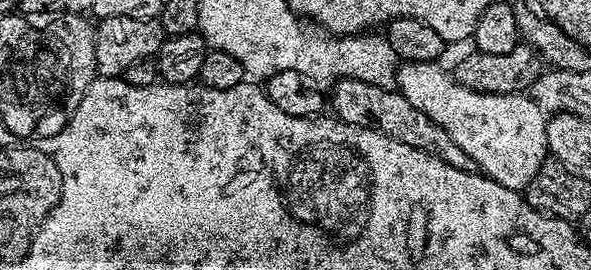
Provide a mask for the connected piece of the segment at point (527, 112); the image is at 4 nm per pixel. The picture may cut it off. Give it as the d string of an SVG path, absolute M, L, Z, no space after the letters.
M434 61L406 62L397 77L398 92L416 109L421 109L423 115L438 125L444 133L448 133L456 147L467 156L468 162L483 176L493 178L506 189L526 190L533 175L537 175L537 171L549 157L548 118L543 117L544 110L539 102L523 93L478 93L466 89L452 74L450 77L449 74L443 73L441 66L442 64Z

